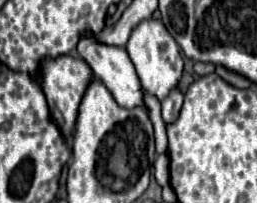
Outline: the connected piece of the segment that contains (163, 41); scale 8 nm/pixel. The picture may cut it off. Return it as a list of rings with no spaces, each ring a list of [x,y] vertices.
[[[151,19],[141,21],[135,27],[135,33],[131,33],[131,41],[127,43],[127,53],[131,61],[135,61],[135,69],[139,73],[139,79],[143,81],[143,89],[155,95],[159,101],[163,101],[169,95],[169,91],[179,85],[183,75],[183,57],[179,45],[167,33],[161,21],[151,21]]]

